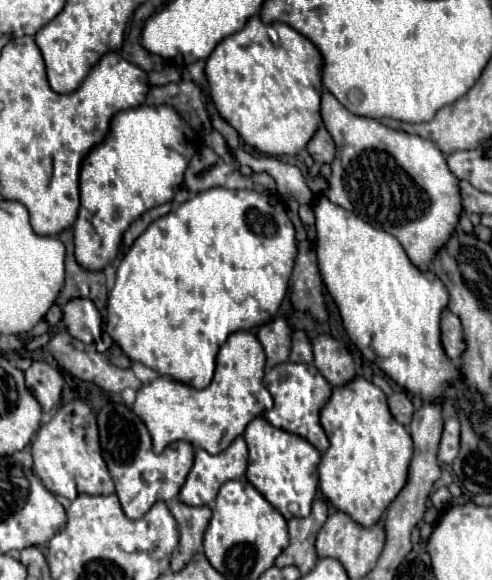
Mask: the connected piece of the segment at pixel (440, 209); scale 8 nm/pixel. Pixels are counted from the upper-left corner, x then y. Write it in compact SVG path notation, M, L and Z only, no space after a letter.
M323 90L321 96L321 118L337 148L337 156L331 162L327 198L393 234L411 262L427 270L435 250L457 228L463 210L459 180L451 174L441 150L431 140L391 130L373 118L351 114L329 90Z

